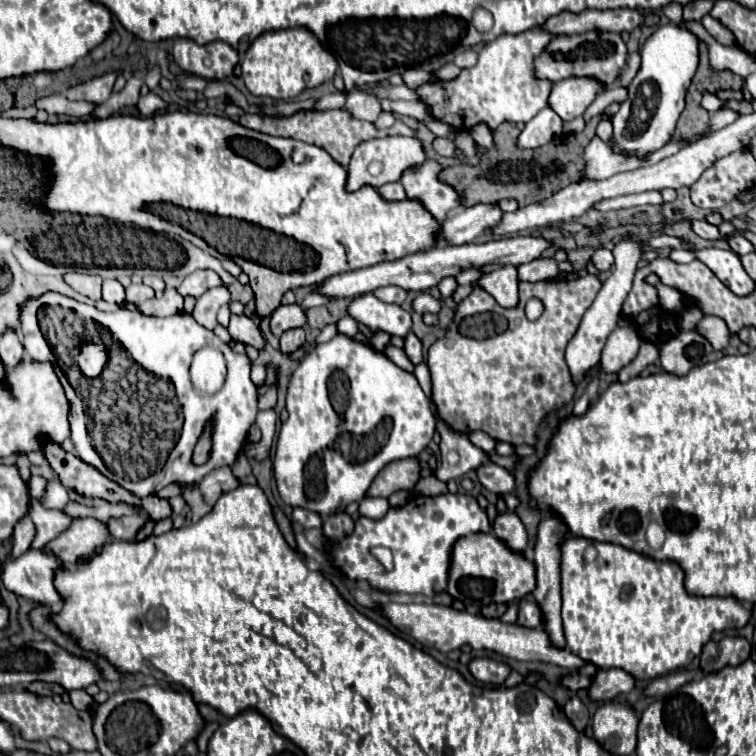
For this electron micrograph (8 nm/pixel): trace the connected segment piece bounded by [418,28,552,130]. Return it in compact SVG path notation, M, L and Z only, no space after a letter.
M538 28L516 36L504 34L486 44L478 56L478 64L462 70L456 80L428 82L418 88L418 94L434 118L454 126L456 130L470 130L478 122L486 122L492 130L496 130L504 120L524 124L546 106L552 88L552 82L538 80L532 70L534 56L544 50L550 38L552 34L544 34Z

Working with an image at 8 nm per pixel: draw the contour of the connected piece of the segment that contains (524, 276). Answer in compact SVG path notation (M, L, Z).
M536 258L530 264L524 264L518 268L520 270L520 280L526 282L540 282L540 280L550 280L556 278L558 274L558 264L554 258Z

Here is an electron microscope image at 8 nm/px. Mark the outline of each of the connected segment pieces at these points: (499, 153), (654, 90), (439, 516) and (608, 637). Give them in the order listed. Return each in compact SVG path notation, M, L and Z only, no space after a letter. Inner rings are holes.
M504 122L500 130L494 134L494 148L484 150L478 164L460 164L450 166L440 172L440 182L448 182L458 194L462 206L474 204L496 204L502 198L514 198L520 206L528 206L532 202L540 202L556 194L556 190L578 182L584 176L584 146L590 142L584 134L562 134L546 146L536 150L520 150L516 148L516 138L520 134L518 126L512 122Z
M668 22L654 30L654 34L642 46L642 66L638 76L628 88L628 98L616 112L614 124L614 146L612 150L622 156L646 158L672 142L676 122L684 110L686 88L698 68L698 38L682 24Z
M442 494L442 496L412 496L406 506L390 508L382 520L358 518L350 536L336 542L332 548L334 564L350 580L366 580L372 588L384 592L424 594L434 596L446 588L450 552L460 536L474 532L490 532L488 516L478 506L476 498L468 494ZM384 546L394 556L394 568L380 574L380 562L372 556L372 548Z
M568 536L562 542L560 552L562 622L566 648L600 670L622 668L634 678L654 680L658 676L688 666L700 654L702 646L710 640L712 632L722 632L726 628L742 628L750 622L748 610L736 598L690 596L682 584L684 572L676 562L660 562L634 550L628 550L620 544L592 542L574 536ZM590 544L596 546L598 558L594 562L584 562L582 554Z

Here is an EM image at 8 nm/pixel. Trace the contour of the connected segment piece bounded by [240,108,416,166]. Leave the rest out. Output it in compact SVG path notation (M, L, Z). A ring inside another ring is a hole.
M308 110L308 112L298 112L298 114L292 114L288 118L276 118L276 116L262 116L262 114L244 114L240 118L240 124L246 126L246 128L252 128L252 130L258 130L258 132L264 132L264 134L270 134L270 136L284 136L284 138L294 138L294 140L302 140L306 144L314 144L314 146L320 146L324 148L338 164L342 166L348 166L350 162L350 156L354 152L354 148L364 142L364 140L370 140L370 138L382 138L382 136L394 136L394 134L400 134L400 136L414 136L416 130L412 130L402 118L396 118L396 122L386 128L386 130L378 130L372 122L366 122L366 120L356 120L350 112L346 110L324 110L324 112L314 112L314 110Z

